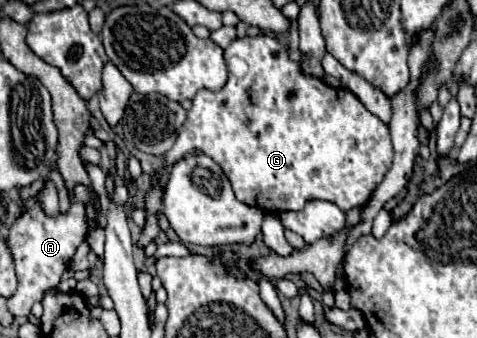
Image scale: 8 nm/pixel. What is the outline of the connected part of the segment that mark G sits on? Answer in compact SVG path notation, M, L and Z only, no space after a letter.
M271 34L233 40L225 50L225 60L229 68L227 84L219 92L197 92L181 134L165 154L165 166L173 166L187 152L203 152L223 168L235 196L263 212L301 210L309 200L329 200L347 212L371 196L391 168L393 146L387 124L367 112L355 94L301 74L297 62L289 60L285 46Z

